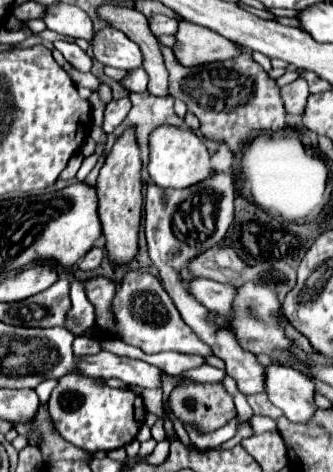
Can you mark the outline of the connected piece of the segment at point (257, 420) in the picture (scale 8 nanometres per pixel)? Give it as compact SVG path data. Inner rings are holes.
M252 416L252 426L256 435L266 432L266 430L277 431L276 422L266 416Z

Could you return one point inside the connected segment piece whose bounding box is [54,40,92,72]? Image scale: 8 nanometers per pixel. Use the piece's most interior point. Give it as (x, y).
(74, 54)

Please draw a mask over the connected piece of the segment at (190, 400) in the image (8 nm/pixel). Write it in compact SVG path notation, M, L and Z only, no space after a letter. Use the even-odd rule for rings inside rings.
M220 382L180 384L170 392L166 404L184 426L190 424L200 434L214 432L236 418L234 398Z

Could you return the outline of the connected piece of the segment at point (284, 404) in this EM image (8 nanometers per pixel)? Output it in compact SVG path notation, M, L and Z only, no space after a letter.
M268 366L266 376L268 376L266 394L270 402L278 406L290 422L306 424L316 412L314 382L294 368L280 366Z

